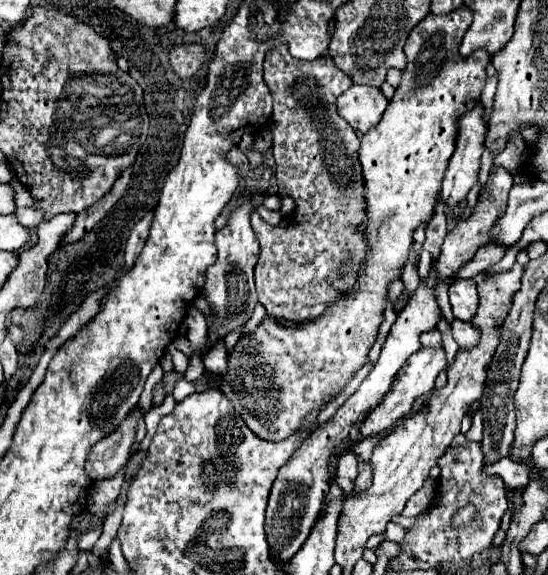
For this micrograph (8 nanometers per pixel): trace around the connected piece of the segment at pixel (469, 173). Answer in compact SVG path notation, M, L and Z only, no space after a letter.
M478 103L472 113L460 117L460 137L456 143L456 153L450 159L442 181L442 199L450 209L454 209L462 199L466 199L468 191L478 181L484 137L486 127L482 117L482 105Z

